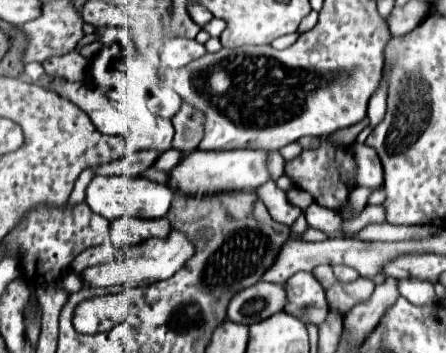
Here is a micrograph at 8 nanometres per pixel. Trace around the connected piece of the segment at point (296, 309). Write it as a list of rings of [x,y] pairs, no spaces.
[[[308,271],[294,273],[284,283],[288,303],[286,313],[296,315],[302,323],[314,323],[320,325],[328,315],[328,301],[324,295],[324,289]]]

